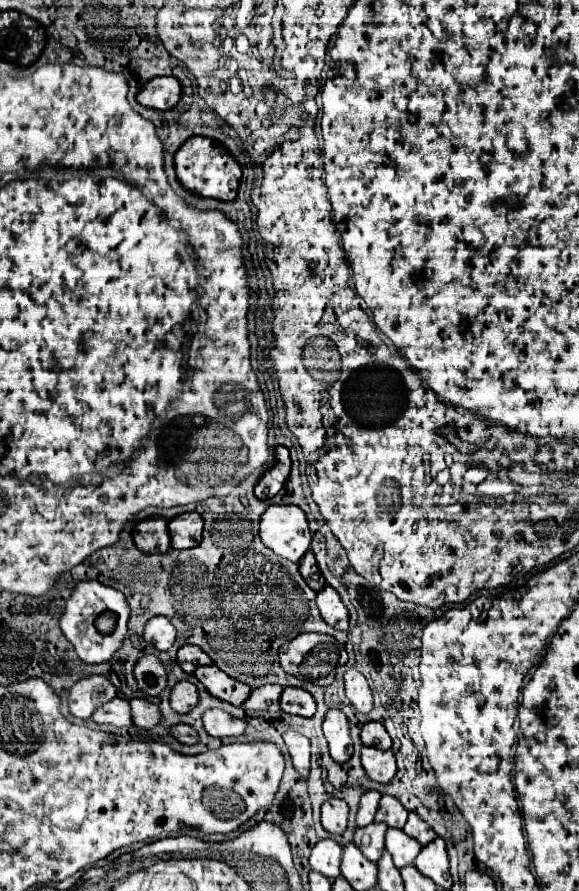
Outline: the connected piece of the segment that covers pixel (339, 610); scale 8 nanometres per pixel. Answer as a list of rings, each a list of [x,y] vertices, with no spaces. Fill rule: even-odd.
[[[325,586],[323,590],[317,592],[317,608],[323,616],[323,620],[337,628],[337,630],[349,630],[349,614],[347,614],[347,608],[343,606],[337,590],[333,590],[331,586]]]

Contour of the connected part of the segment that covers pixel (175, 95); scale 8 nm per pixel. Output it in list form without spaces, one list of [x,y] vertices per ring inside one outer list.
[[[173,76],[151,78],[137,94],[137,102],[141,106],[161,112],[171,110],[179,102],[179,98],[181,98],[181,84]]]

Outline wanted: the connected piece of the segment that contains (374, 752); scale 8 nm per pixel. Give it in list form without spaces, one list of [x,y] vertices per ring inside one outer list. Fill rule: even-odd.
[[[363,746],[361,762],[363,762],[367,776],[375,782],[387,784],[393,780],[395,772],[397,772],[393,750],[379,750],[379,748],[371,748],[371,746]]]

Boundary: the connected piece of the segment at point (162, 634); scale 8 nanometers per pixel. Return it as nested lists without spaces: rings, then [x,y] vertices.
[[[153,616],[145,624],[145,630],[143,630],[145,642],[163,652],[171,648],[171,644],[175,642],[175,636],[177,636],[177,632],[175,632],[173,624],[169,622],[169,618],[165,618],[165,616]]]

